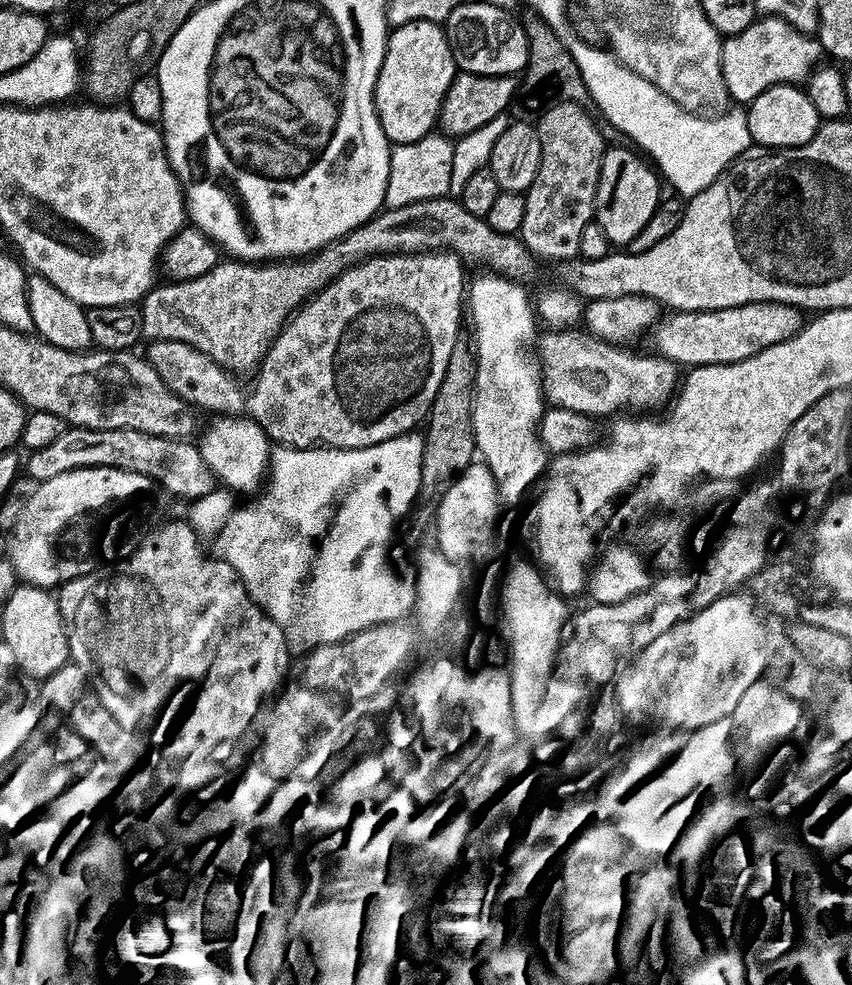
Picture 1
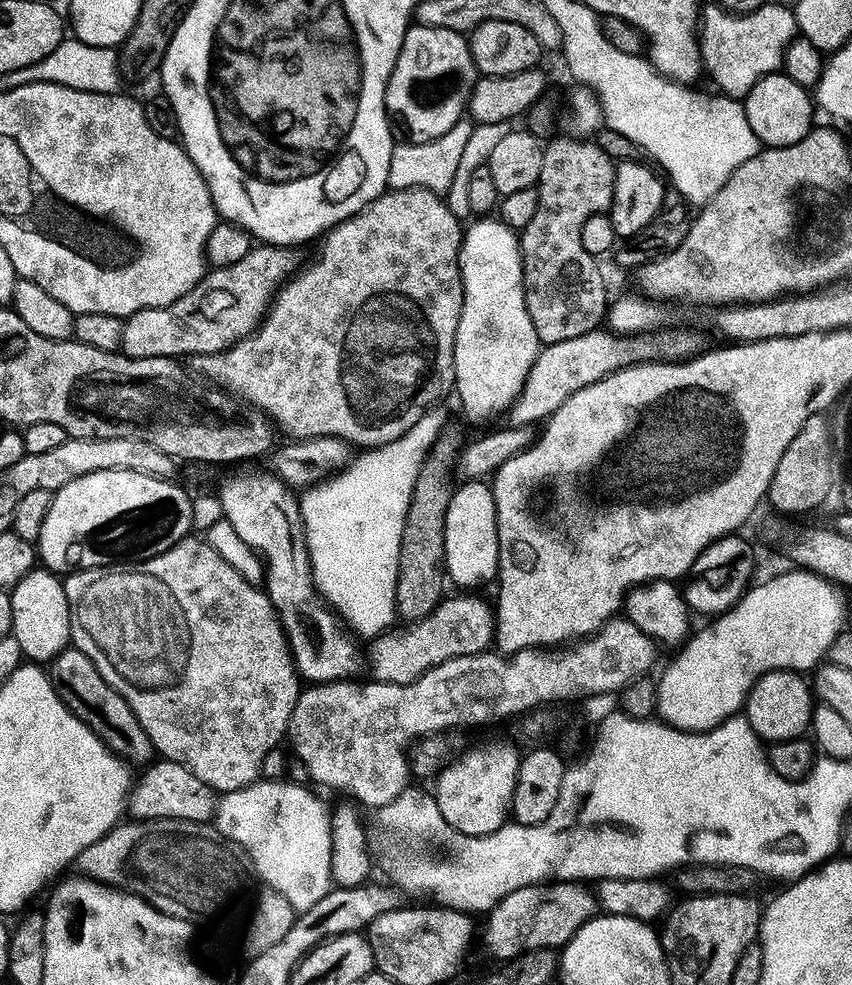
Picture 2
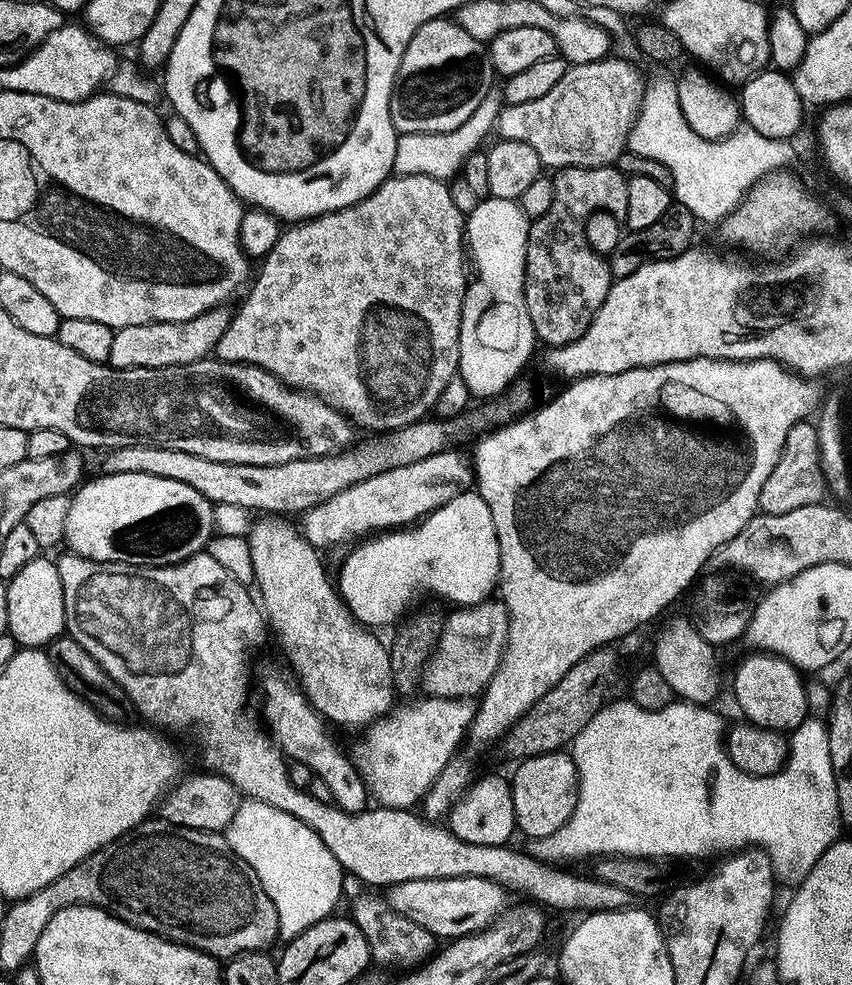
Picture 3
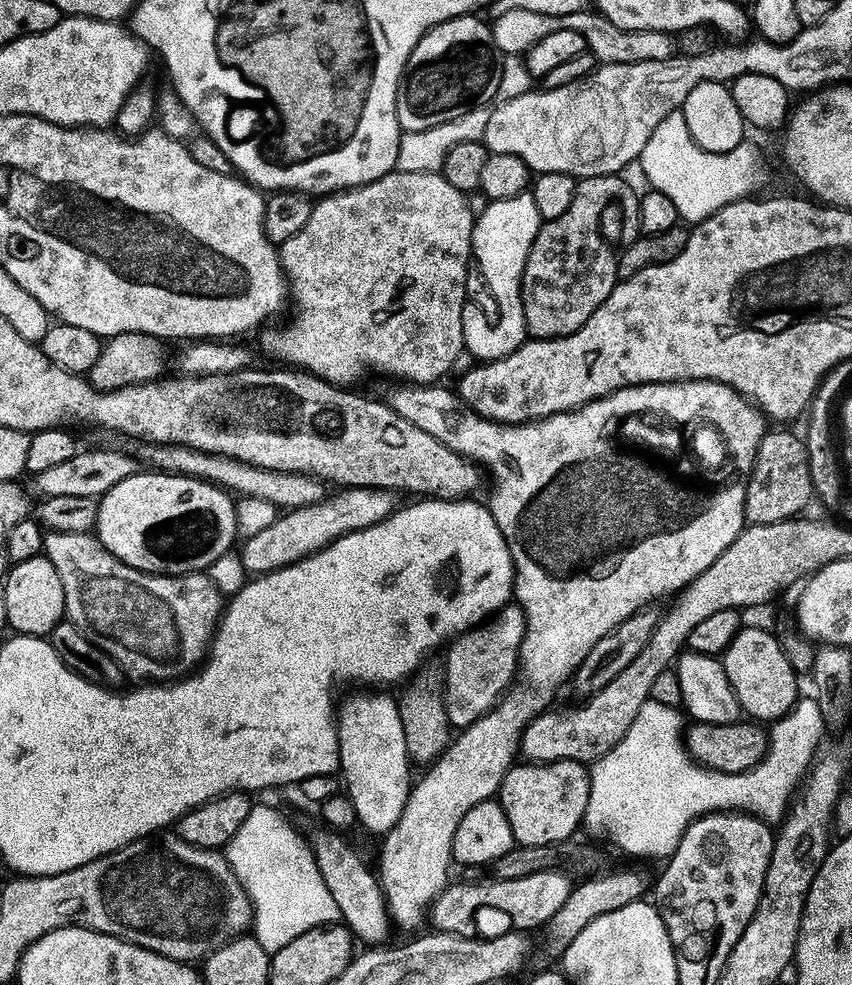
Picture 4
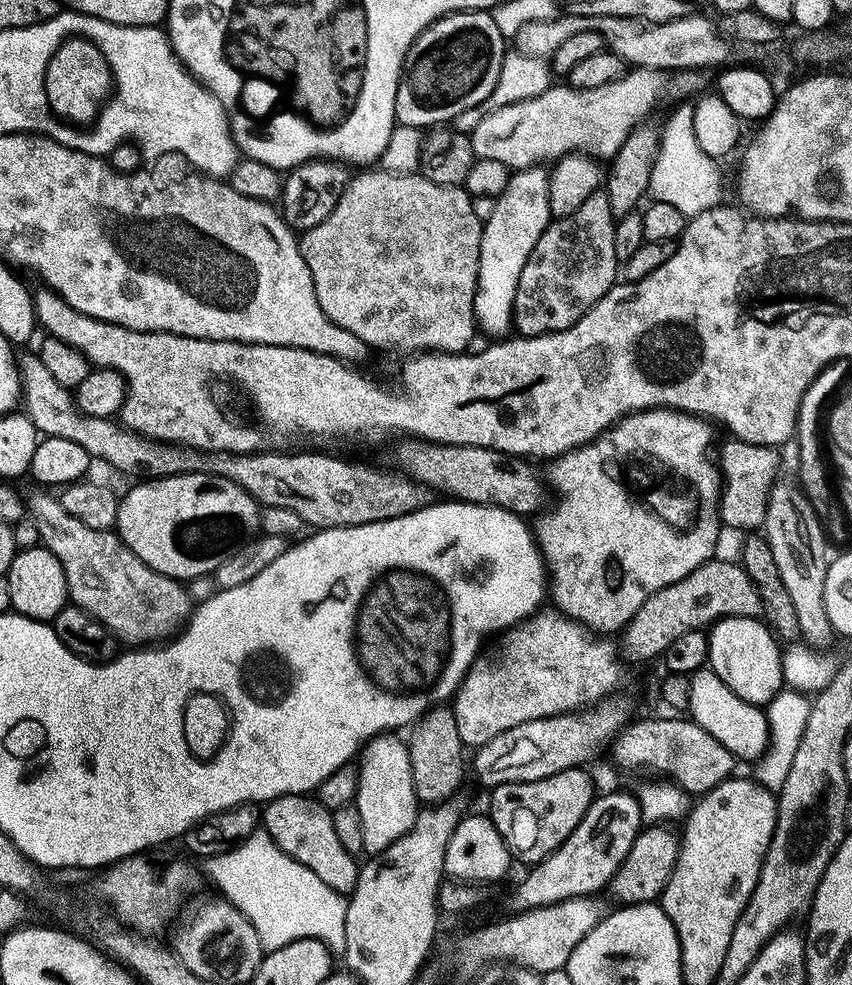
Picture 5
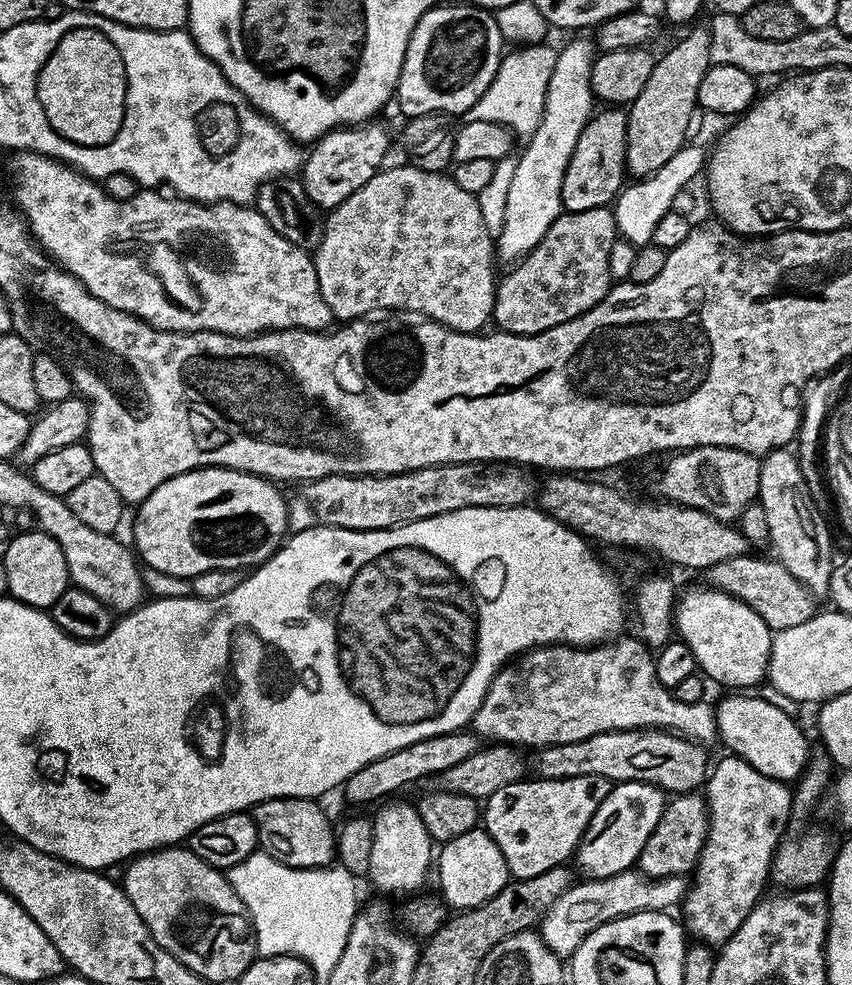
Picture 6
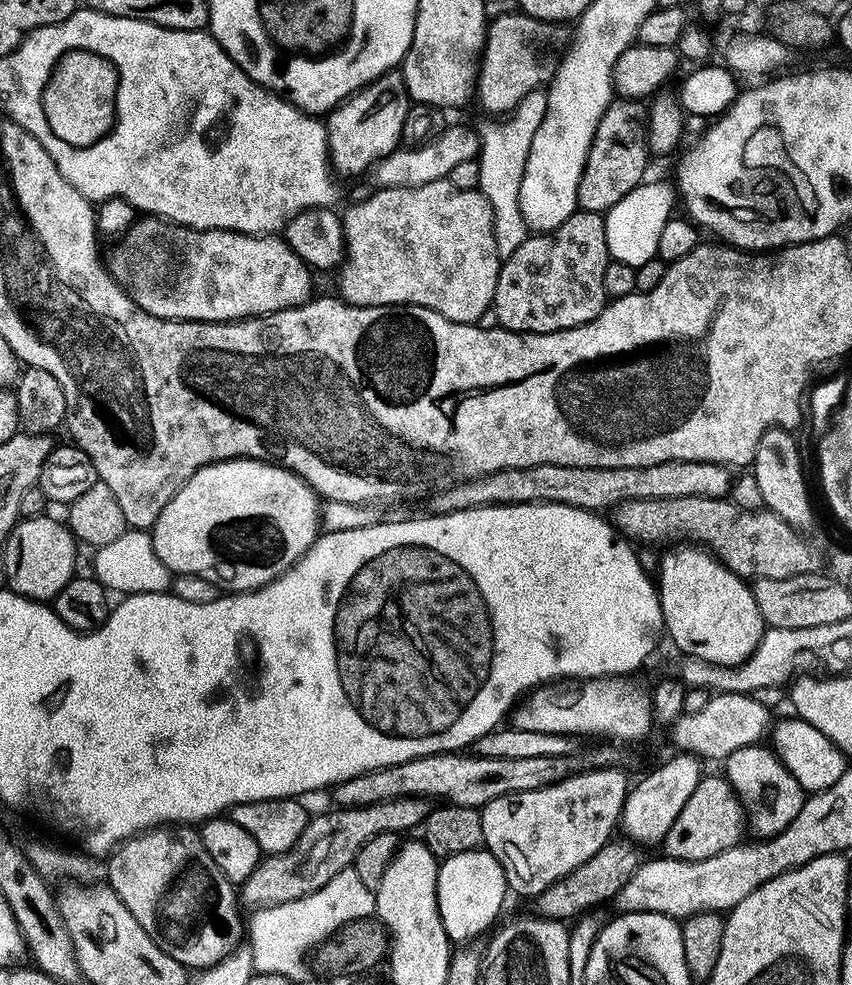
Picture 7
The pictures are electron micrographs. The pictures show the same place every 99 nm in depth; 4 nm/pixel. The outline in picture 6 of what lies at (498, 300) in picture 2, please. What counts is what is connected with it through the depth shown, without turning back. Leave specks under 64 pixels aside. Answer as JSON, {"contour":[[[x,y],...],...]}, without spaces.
{"contour":[[[572,40],[563,49],[559,49],[554,66],[554,74],[550,74],[550,86],[546,94],[546,106],[544,116],[540,119],[540,125],[535,132],[527,137],[524,153],[512,172],[512,181],[508,184],[508,193],[504,196],[504,225],[495,237],[494,252],[507,262],[515,262],[525,256],[528,251],[540,241],[542,234],[551,224],[559,218],[562,205],[560,202],[560,191],[562,190],[562,178],[566,174],[566,166],[570,162],[570,154],[574,154],[574,146],[578,146],[578,138],[588,121],[594,115],[594,97],[590,86],[590,74],[592,73],[592,61],[594,59],[594,44],[589,40]]]}

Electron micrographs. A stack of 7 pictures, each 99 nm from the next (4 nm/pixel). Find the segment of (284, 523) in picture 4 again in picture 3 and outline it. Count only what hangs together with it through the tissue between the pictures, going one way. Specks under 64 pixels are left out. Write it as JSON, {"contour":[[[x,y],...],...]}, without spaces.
{"contour":[[[445,450],[425,460],[391,468],[334,494],[334,498],[303,513],[304,536],[317,550],[325,550],[324,548],[330,547],[331,544],[346,543],[351,536],[415,525],[429,512],[446,506],[446,502],[458,498],[473,487],[473,461],[469,457],[467,460],[462,453],[456,451]]]}

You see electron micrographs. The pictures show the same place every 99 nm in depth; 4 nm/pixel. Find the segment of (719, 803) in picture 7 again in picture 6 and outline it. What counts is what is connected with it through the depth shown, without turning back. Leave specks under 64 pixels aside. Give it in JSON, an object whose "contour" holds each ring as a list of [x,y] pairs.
{"contour":[[[696,792],[676,794],[664,805],[662,818],[654,826],[654,834],[646,838],[638,861],[638,871],[648,880],[665,880],[671,876],[687,877],[695,869],[708,833],[708,805]]]}

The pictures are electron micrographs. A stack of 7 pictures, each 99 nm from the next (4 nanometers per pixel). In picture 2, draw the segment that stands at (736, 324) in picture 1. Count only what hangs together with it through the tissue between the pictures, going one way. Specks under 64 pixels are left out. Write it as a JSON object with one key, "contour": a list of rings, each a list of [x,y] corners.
{"contour":[[[665,327],[663,330],[643,334],[617,334],[611,330],[597,330],[579,338],[566,338],[566,342],[545,344],[537,352],[526,382],[506,413],[507,423],[513,428],[523,424],[537,425],[554,415],[558,406],[578,390],[604,379],[621,368],[631,368],[645,362],[683,362],[700,355],[704,340],[688,328]]]}

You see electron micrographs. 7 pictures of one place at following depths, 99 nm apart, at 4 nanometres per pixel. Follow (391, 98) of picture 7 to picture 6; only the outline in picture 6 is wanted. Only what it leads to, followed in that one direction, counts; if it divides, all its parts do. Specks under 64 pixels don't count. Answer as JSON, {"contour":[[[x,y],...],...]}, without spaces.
{"contour":[[[365,122],[355,126],[345,126],[327,132],[311,145],[312,153],[302,160],[302,183],[310,202],[321,210],[336,208],[354,190],[362,190],[370,178],[381,171],[382,154],[390,146],[388,132],[377,122]]]}

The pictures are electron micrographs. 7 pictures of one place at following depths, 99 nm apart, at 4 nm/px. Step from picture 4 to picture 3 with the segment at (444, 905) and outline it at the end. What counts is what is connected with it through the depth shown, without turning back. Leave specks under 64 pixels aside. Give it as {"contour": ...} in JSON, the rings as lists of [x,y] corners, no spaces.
{"contour":[[[486,877],[418,878],[417,881],[398,882],[389,887],[386,894],[388,894],[386,903],[392,911],[410,918],[410,922],[418,922],[422,930],[430,930],[430,934],[437,938],[443,938],[443,936],[455,938],[469,936],[472,932],[480,932],[490,927],[509,903],[507,902],[509,893],[505,886],[493,880],[487,880]]]}

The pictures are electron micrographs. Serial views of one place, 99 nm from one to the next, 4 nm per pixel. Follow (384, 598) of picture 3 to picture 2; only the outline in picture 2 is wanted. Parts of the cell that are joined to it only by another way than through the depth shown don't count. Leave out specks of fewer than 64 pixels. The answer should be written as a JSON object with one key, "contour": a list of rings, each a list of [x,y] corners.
{"contour":[[[470,480],[460,485],[453,491],[452,493],[452,501],[450,502],[450,506],[446,510],[446,530],[444,531],[444,567],[446,569],[447,575],[450,577],[451,583],[452,580],[456,584],[461,584],[461,589],[464,590],[472,590],[475,584],[480,584],[483,580],[488,580],[497,575],[498,565],[500,562],[500,555],[498,554],[498,534],[496,533],[496,503],[494,502],[494,498],[492,497],[491,487],[487,483],[481,482],[479,480]]]}

